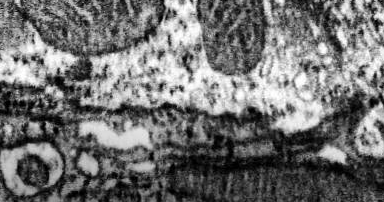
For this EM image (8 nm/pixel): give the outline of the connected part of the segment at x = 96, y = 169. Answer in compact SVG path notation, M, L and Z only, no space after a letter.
M81 151L76 161L77 167L86 177L98 177L100 175L100 162L98 157L90 151Z

